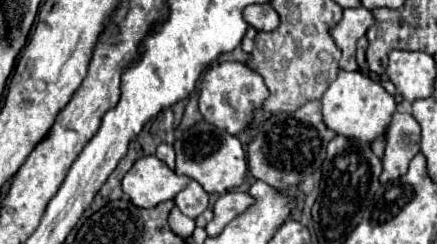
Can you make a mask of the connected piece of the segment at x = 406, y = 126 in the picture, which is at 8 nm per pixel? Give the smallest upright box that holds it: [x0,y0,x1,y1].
[381,113,421,183]

